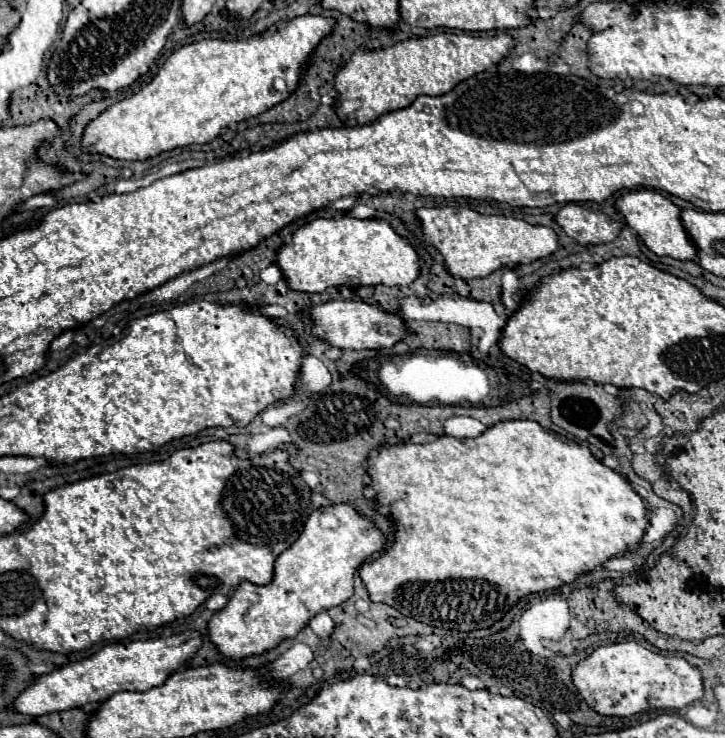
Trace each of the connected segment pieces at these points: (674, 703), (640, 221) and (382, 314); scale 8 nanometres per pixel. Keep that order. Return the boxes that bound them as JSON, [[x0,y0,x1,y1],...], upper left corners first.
[[573,641,703,717],[617,189,697,261],[309,301,411,349]]

